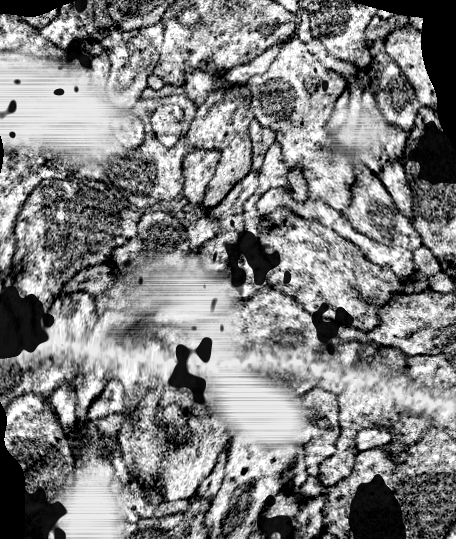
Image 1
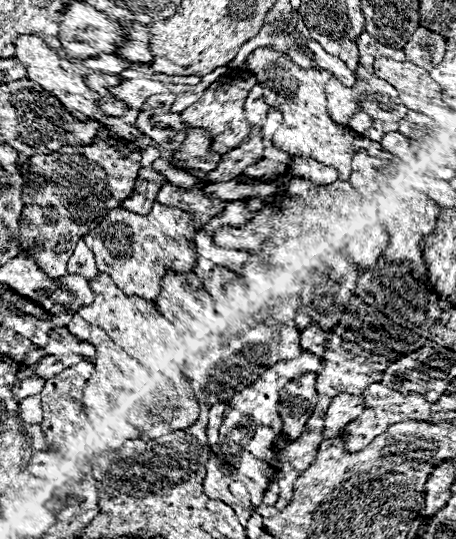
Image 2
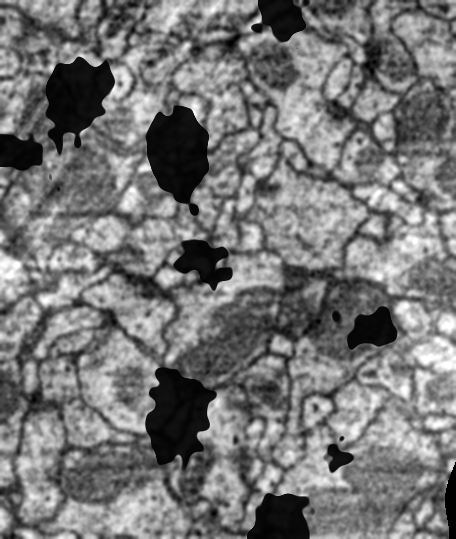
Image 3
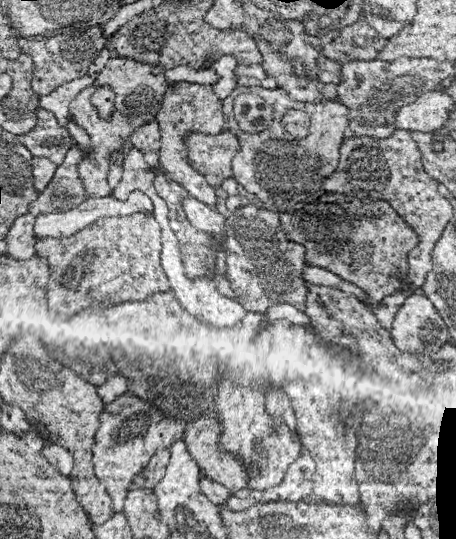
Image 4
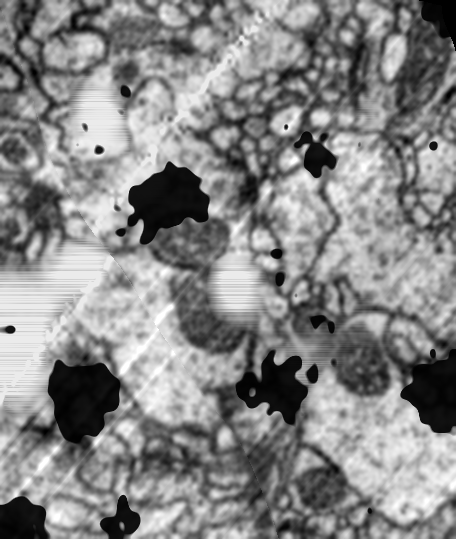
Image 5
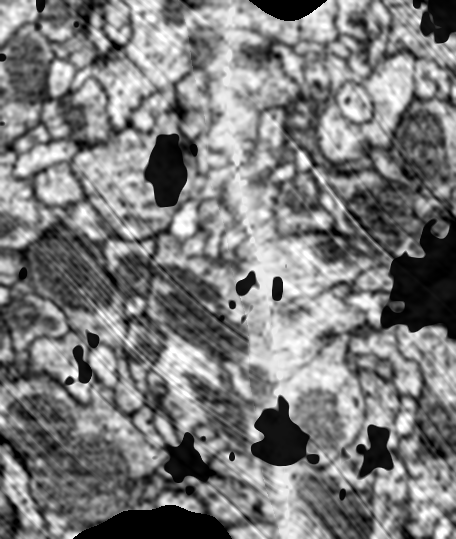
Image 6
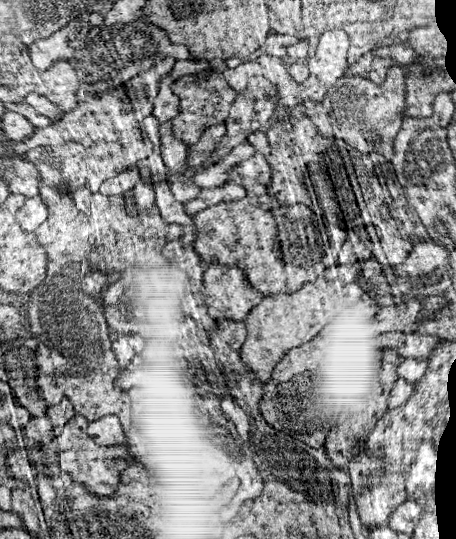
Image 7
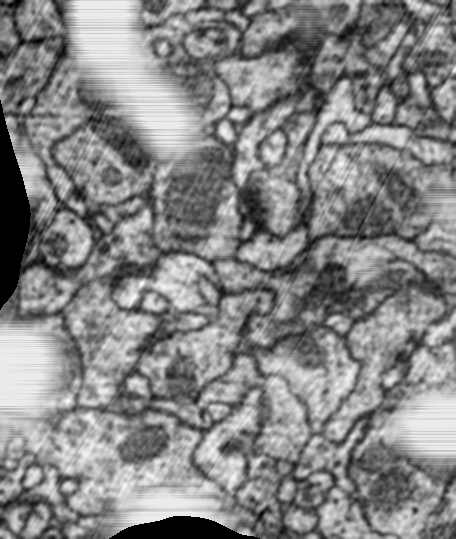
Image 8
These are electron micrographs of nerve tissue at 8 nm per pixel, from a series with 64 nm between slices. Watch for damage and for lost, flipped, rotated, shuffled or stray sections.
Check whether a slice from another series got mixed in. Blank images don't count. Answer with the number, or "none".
5

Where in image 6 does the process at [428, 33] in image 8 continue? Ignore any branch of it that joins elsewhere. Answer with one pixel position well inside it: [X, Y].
[76, 50]

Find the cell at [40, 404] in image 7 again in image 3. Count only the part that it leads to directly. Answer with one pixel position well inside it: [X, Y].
[390, 371]

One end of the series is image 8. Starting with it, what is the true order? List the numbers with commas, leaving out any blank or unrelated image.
8, 4, 1, 3, 6, 2, 7

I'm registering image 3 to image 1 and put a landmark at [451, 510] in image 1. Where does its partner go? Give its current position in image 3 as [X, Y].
[404, 493]

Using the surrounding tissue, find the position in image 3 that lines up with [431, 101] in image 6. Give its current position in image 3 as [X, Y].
[40, 71]

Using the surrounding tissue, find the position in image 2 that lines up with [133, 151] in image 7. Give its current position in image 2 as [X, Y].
[292, 141]

